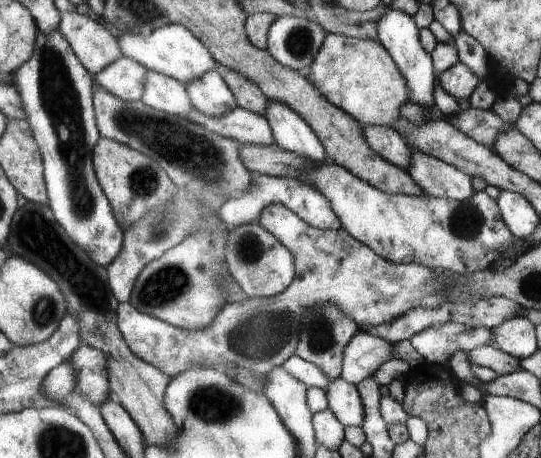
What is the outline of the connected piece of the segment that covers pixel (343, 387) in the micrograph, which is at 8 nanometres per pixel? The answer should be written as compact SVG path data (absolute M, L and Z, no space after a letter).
M338 377L331 381L326 391L328 407L334 412L335 418L344 427L361 426L365 420L363 400L359 396L356 385Z

